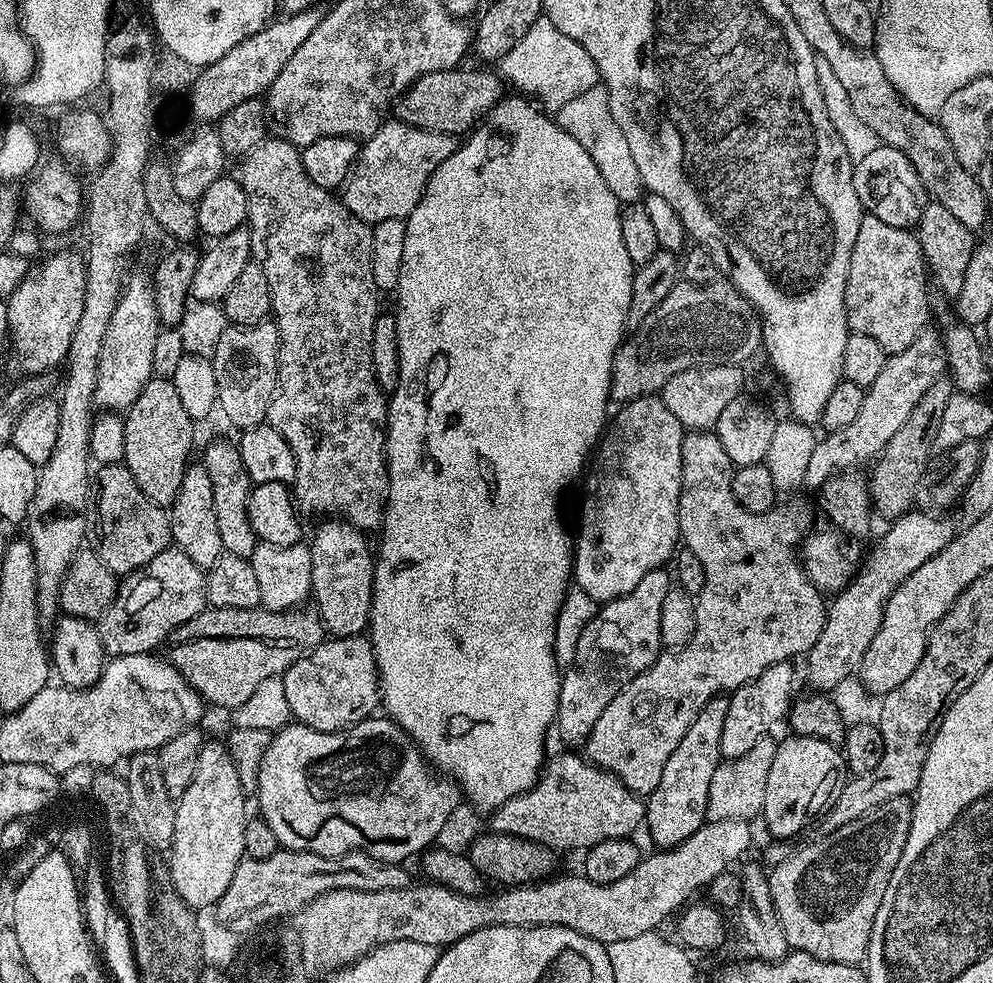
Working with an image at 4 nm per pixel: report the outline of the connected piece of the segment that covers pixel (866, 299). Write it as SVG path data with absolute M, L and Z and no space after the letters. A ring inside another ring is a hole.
M935 202L925 203L922 218L915 225L914 232L889 226L880 218L865 213L859 222L847 274L849 329L873 338L889 355L906 350L930 322L924 260L937 286L948 298L955 298L962 294L962 282L966 282L966 266L970 266L970 258L976 246L973 232L962 226L962 222L958 222L958 218L954 218L946 206ZM915 232L920 244L913 235Z

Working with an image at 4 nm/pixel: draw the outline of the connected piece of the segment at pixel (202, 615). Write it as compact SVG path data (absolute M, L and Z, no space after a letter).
M206 606L197 616L190 618L190 622L182 622L171 634L173 645L190 642L194 639L218 638L238 639L256 638L260 640L291 640L301 644L304 648L317 648L324 643L326 633L320 615L314 610L303 612L303 607L297 606L286 612L275 612L263 606L258 608L214 608Z

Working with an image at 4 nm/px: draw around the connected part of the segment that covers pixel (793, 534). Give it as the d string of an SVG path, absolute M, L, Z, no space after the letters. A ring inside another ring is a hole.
M692 430L685 435L682 442L682 486L680 487L680 501L678 502L676 517L680 523L680 538L683 547L689 548L697 556L698 562L702 562L702 570L706 570L706 582L702 586L699 596L695 597L696 625L694 626L694 638L690 638L690 642L686 642L684 648L661 651L660 655L656 657L656 661L647 670L629 680L620 689L618 695L612 699L610 706L606 706L606 710L602 710L602 718L598 718L598 722L594 722L594 730L590 730L586 741L587 759L596 767L614 773L631 792L636 793L641 798L648 797L654 790L654 786L658 786L658 782L662 779L662 770L666 770L666 761L670 758L670 754L674 754L674 750L678 750L678 742L682 742L682 734L686 734L686 730L690 730L690 722L694 722L694 718L698 718L698 714L704 709L706 702L710 702L710 698L719 696L721 693L731 694L735 692L743 684L749 684L751 680L758 678L758 674L762 674L770 666L791 661L793 659L791 656L803 657L814 646L814 642L818 642L818 634L822 634L826 615L826 600L812 585L808 575L804 573L804 566L801 557L798 555L798 549L809 531L807 518L795 516L792 512L780 512L781 510L754 514L750 510L738 506L732 489L733 471L734 465L730 456L726 454L726 450L723 449L722 442L719 441L715 431Z

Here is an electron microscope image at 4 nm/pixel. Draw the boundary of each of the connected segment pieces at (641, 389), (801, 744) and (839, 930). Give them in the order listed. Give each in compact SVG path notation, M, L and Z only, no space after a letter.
M720 278L710 284L678 282L633 332L621 343L612 363L613 401L659 393L682 370L743 365L743 360L762 348L762 325L756 309L735 286Z
M788 734L785 740L781 739L776 746L774 763L770 765L770 779L766 782L766 802L762 813L762 821L768 827L769 837L788 842L791 841L791 836L798 835L811 820L812 823L819 821L830 805L840 797L849 776L843 751L837 745L822 738L795 734Z
M907 796L894 798L870 810L865 816L859 816L854 822L821 835L821 840L816 840L797 852L795 849L786 858L786 862L771 869L768 876L770 894L789 949L839 964L859 965L867 957L876 911L882 902L882 894L886 894L894 866L898 866L898 858L902 858L906 838L910 834L912 806L913 801Z

